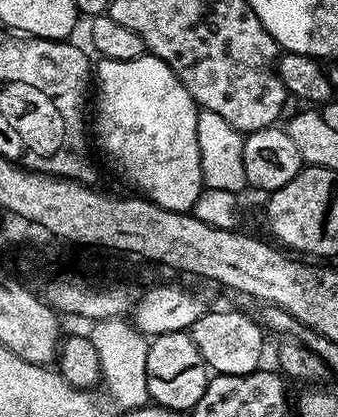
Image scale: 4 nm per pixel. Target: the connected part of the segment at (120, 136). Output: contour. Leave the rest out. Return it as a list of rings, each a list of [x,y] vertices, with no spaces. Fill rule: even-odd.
[[[149,53],[141,55],[138,59],[132,61],[112,61],[111,59],[102,59],[97,64],[96,70],[92,75],[92,107],[98,112],[92,115],[92,131],[98,134],[98,143],[102,146],[104,154],[110,158],[110,163],[131,183],[134,187],[139,187],[141,194],[154,203],[157,207],[163,207],[169,211],[185,211],[189,212],[197,201],[197,197],[201,194],[204,184],[202,182],[202,170],[200,169],[200,145],[196,141],[196,121],[198,120],[198,112],[200,110],[197,103],[188,93],[188,89],[184,89],[184,85],[176,77],[176,73],[162,59],[157,59],[155,55]]]

